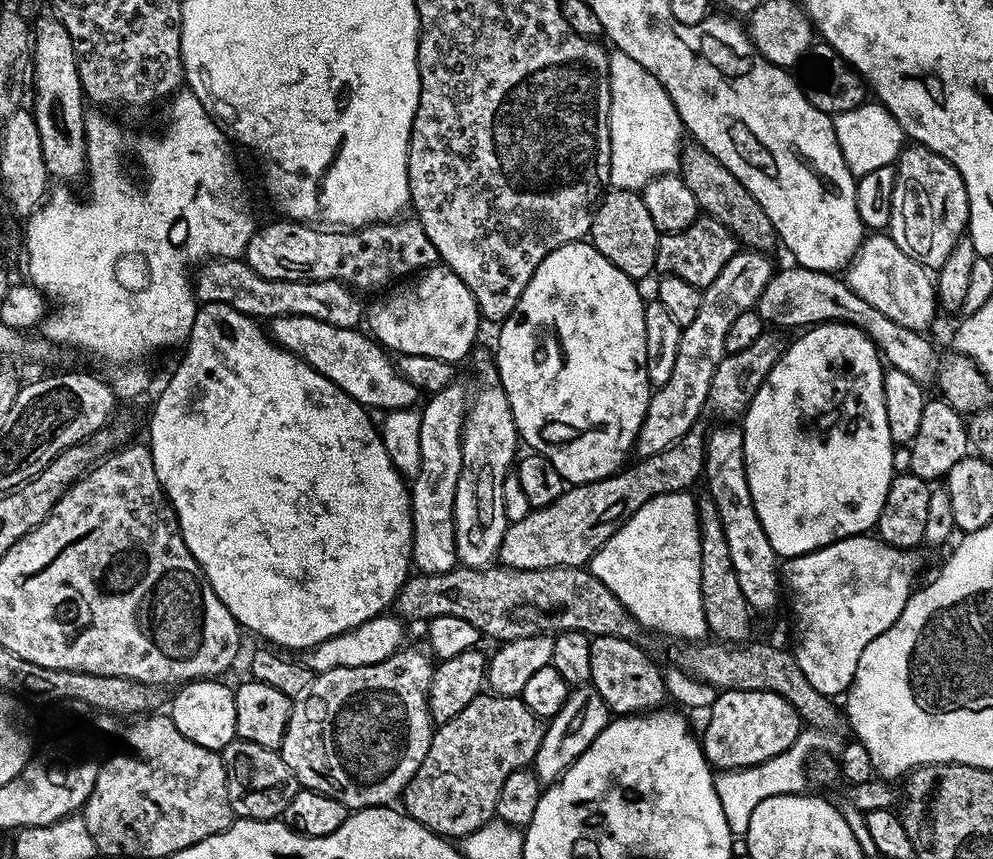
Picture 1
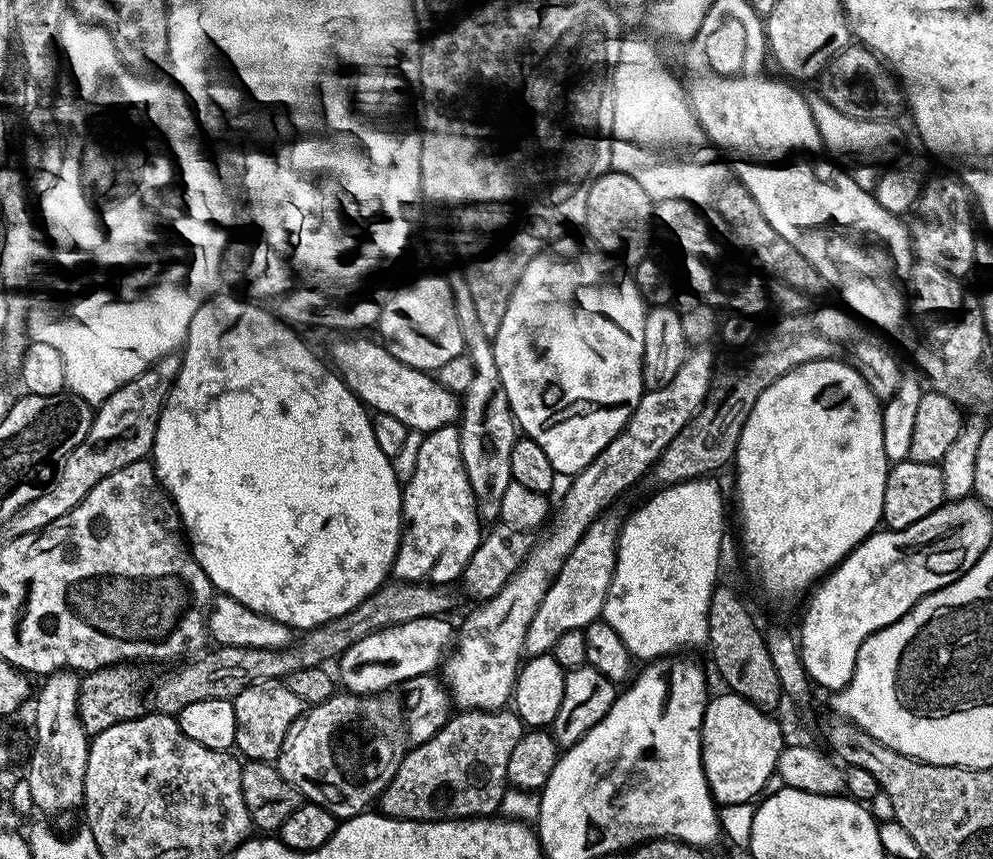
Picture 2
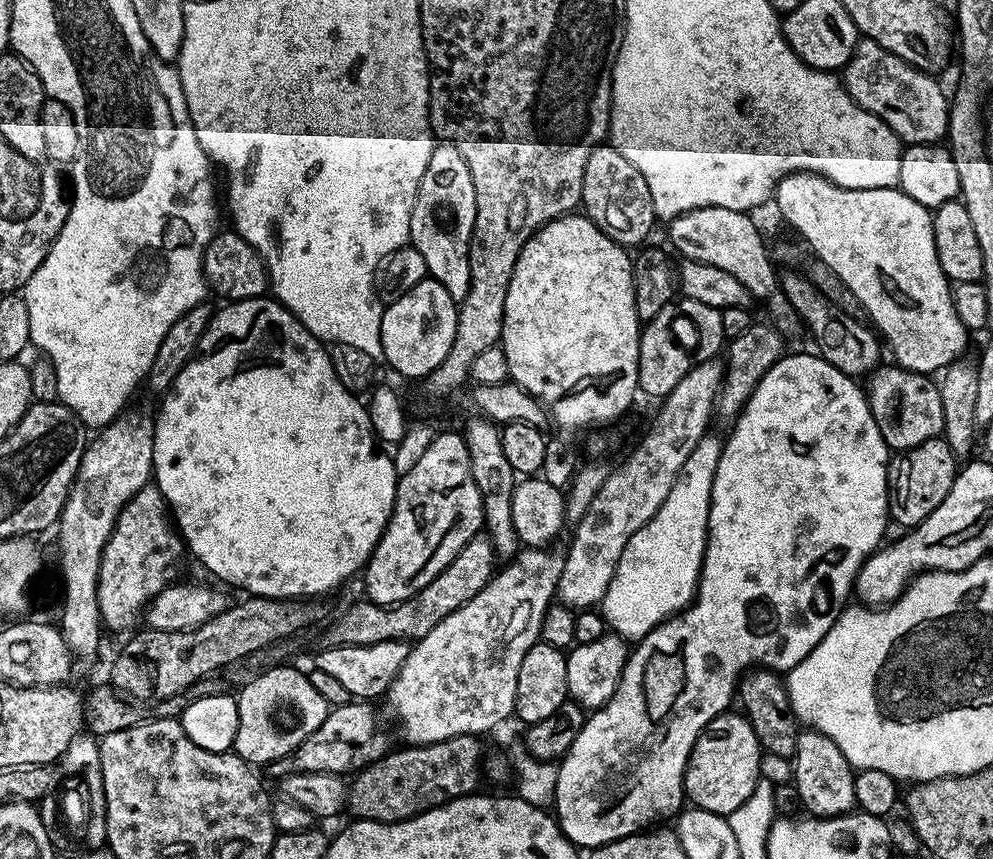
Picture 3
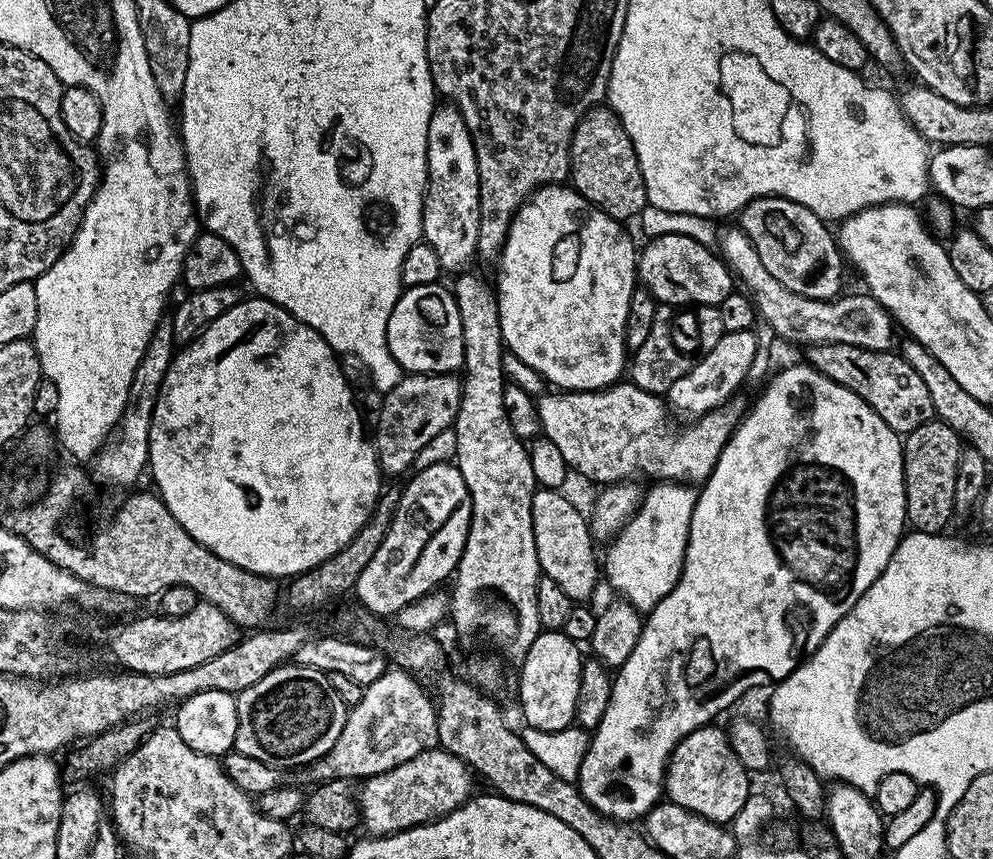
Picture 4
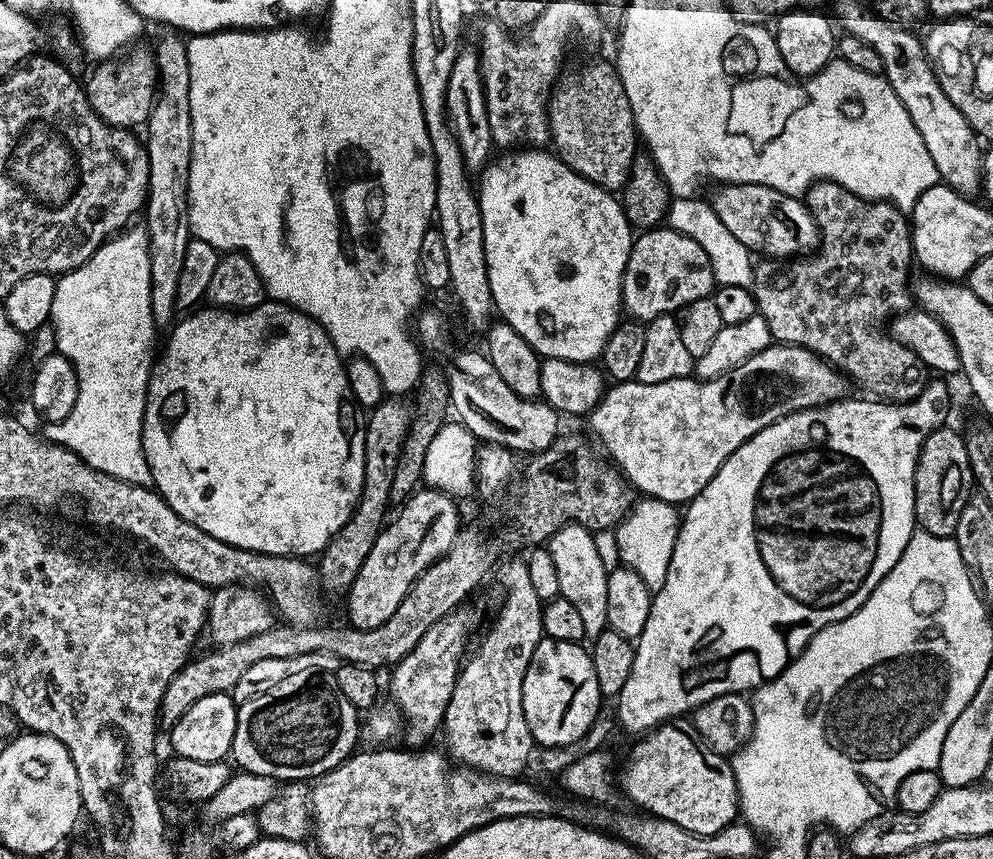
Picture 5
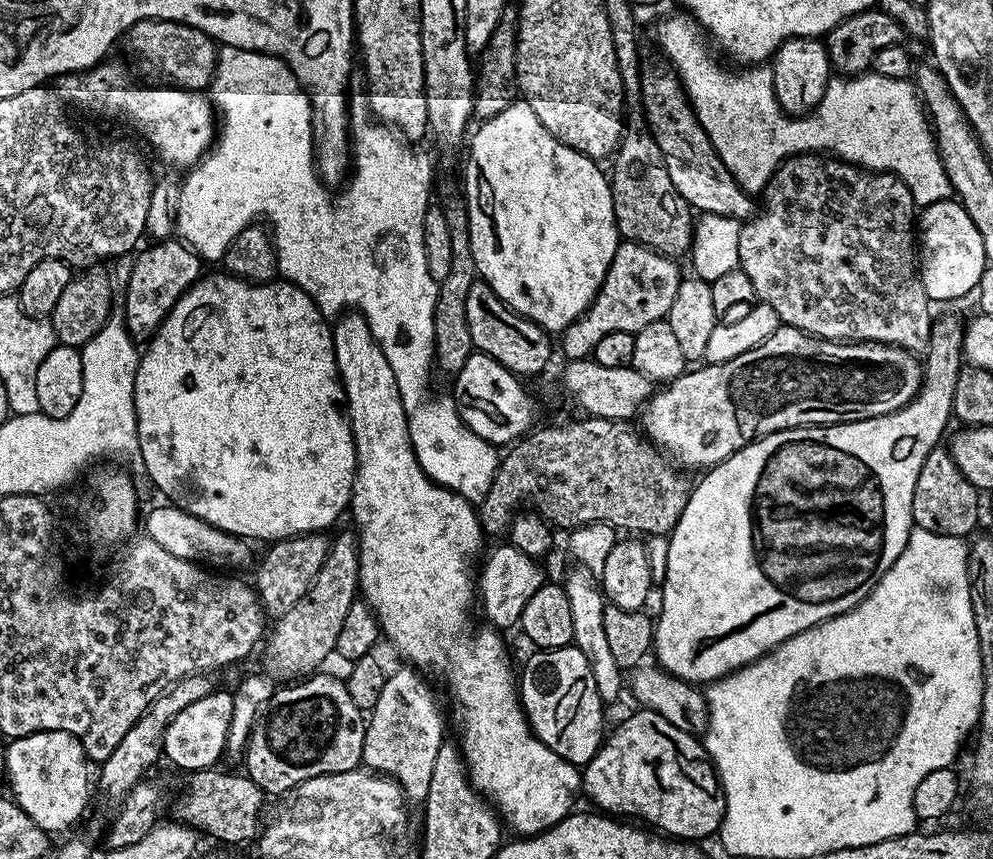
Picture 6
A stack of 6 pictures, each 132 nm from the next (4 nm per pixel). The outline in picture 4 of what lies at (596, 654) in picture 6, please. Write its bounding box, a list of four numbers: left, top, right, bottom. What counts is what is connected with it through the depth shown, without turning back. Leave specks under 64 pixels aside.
[532,488,602,602]

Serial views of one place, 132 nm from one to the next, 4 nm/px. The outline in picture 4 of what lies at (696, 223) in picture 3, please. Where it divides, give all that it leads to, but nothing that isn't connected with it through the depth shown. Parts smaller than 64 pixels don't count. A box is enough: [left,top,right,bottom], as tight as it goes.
[718,226,894,352]

